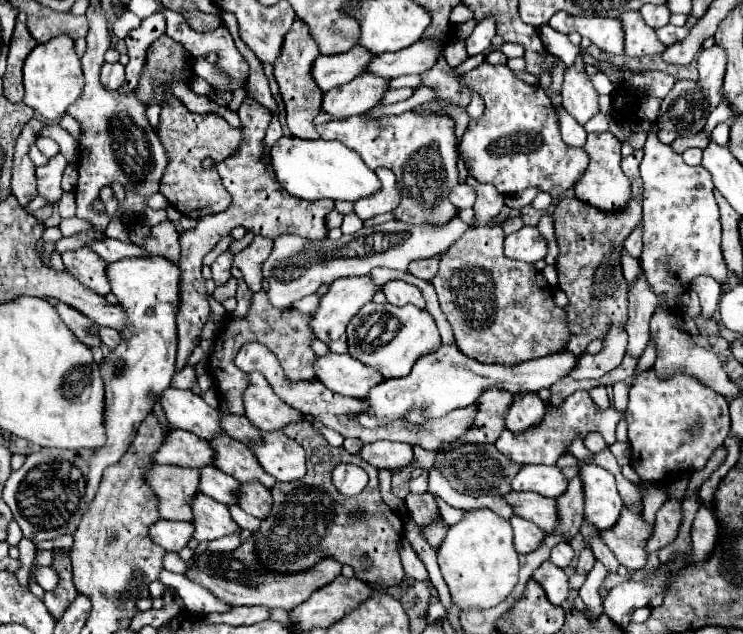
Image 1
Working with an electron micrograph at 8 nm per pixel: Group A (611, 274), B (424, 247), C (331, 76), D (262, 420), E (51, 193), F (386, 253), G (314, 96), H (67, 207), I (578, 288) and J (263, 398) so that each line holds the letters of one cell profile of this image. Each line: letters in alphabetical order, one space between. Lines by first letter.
A I
B F
C
D J
E
G
H

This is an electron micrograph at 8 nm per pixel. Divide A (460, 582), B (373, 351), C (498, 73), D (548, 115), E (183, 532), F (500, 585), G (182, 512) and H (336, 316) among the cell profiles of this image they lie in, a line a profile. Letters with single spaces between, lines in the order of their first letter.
A F
B
C D
E
G
H

